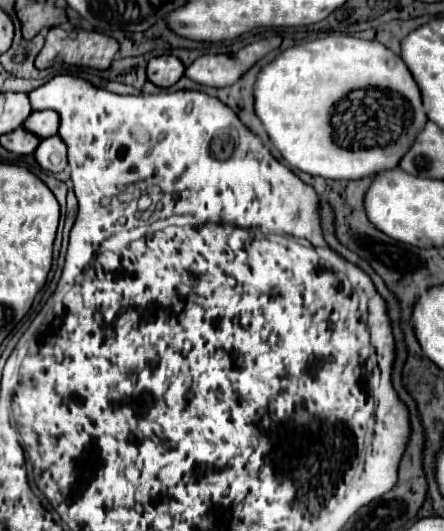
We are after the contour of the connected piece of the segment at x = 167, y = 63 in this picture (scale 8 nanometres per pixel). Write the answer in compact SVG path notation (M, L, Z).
M172 54L156 56L150 58L148 62L148 80L160 88L174 86L182 78L182 74L184 74L184 64Z

